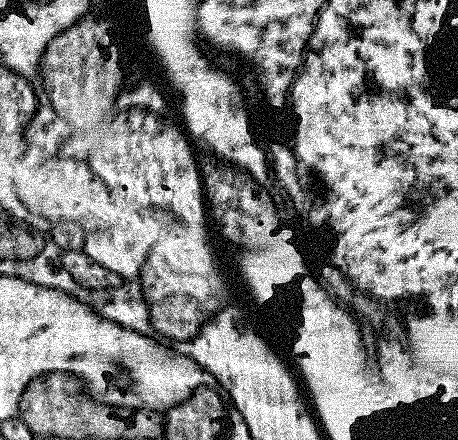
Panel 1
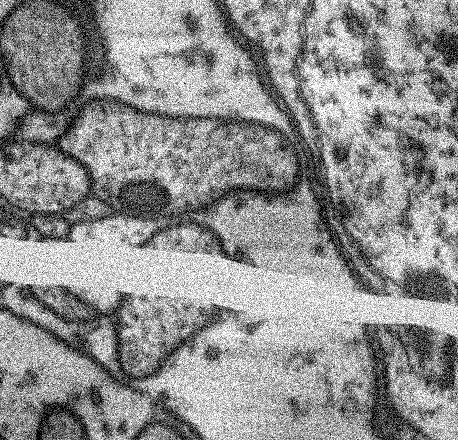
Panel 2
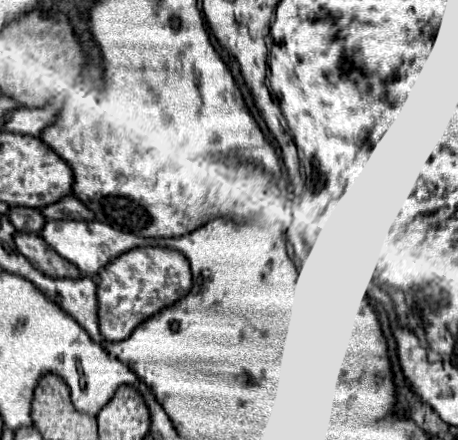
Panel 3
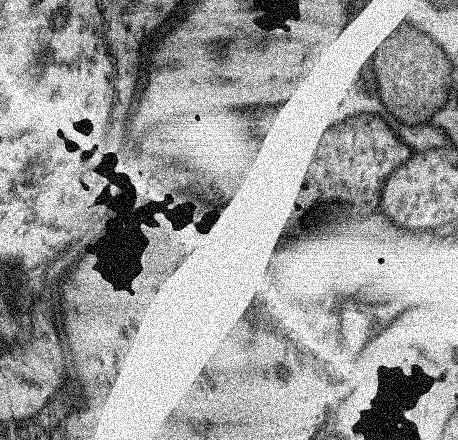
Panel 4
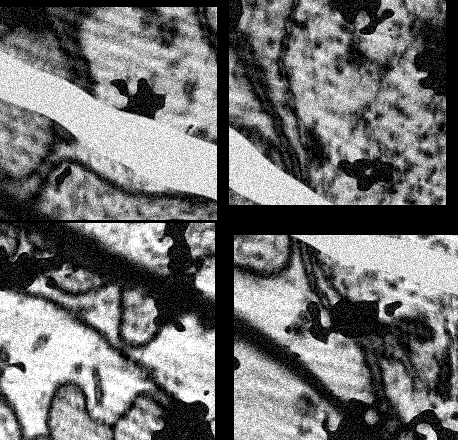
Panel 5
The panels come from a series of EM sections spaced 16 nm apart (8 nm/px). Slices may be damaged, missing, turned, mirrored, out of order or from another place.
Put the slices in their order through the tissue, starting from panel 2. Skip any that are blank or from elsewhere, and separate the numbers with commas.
2, 4, 3, 5, 1

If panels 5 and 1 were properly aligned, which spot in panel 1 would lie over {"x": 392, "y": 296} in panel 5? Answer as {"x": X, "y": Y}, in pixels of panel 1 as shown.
{"x": 398, "y": 272}

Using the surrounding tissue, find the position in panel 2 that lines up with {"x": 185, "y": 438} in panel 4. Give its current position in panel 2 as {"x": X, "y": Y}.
{"x": 314, "y": 422}

